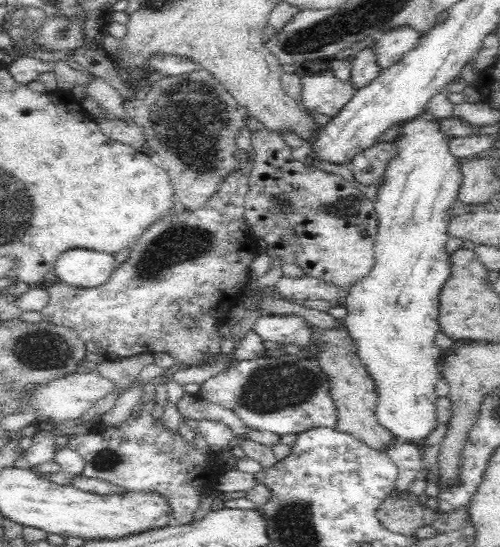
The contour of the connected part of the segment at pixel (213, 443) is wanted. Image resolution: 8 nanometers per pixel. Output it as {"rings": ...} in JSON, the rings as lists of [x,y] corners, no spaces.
{"rings":[[[180,415],[180,422],[186,424],[190,430],[198,435],[202,435],[206,440],[210,451],[220,454],[228,447],[232,441],[232,430],[226,424],[218,421],[201,421]]]}

